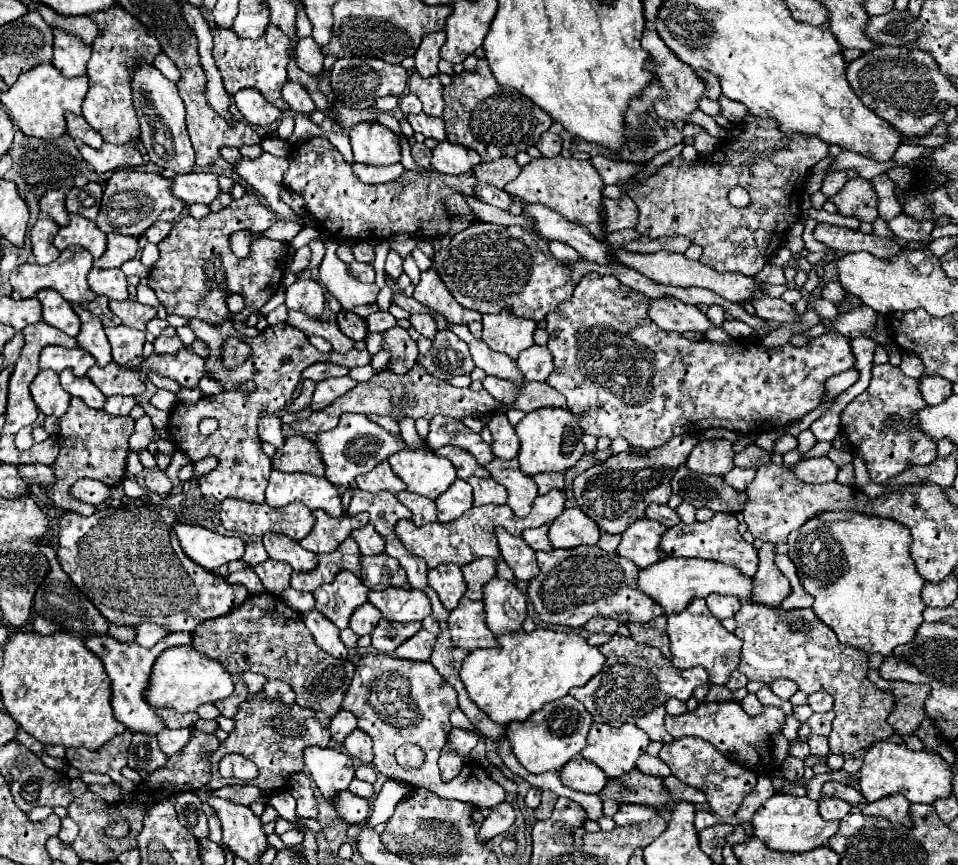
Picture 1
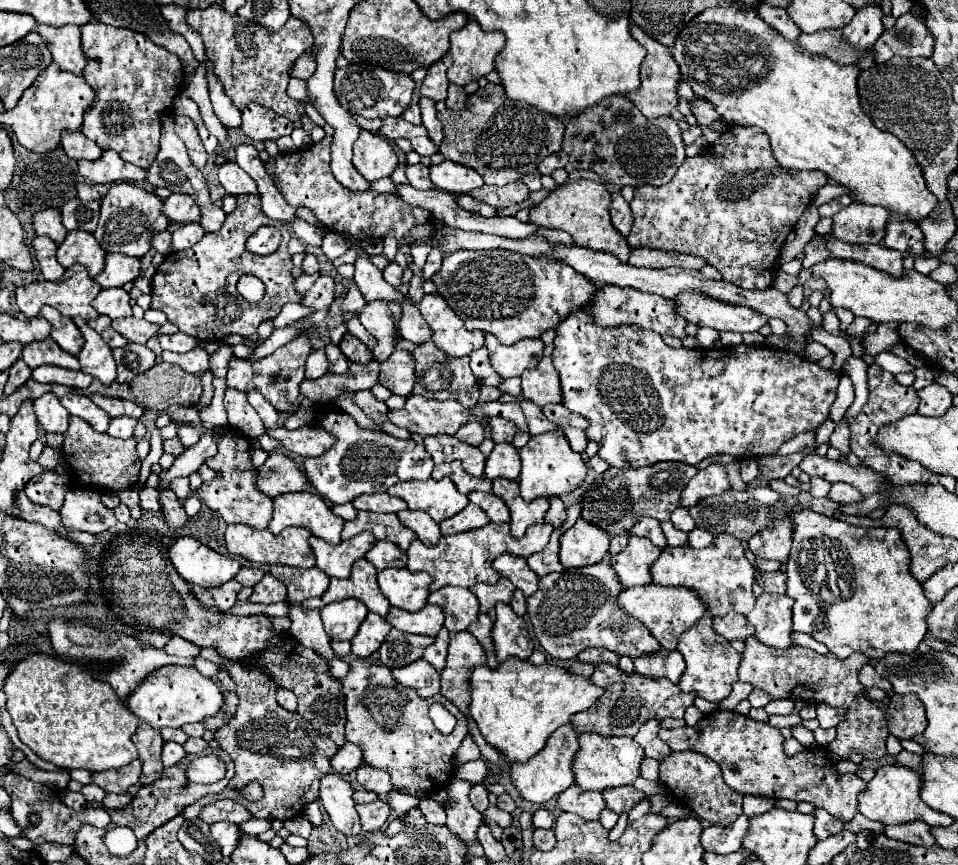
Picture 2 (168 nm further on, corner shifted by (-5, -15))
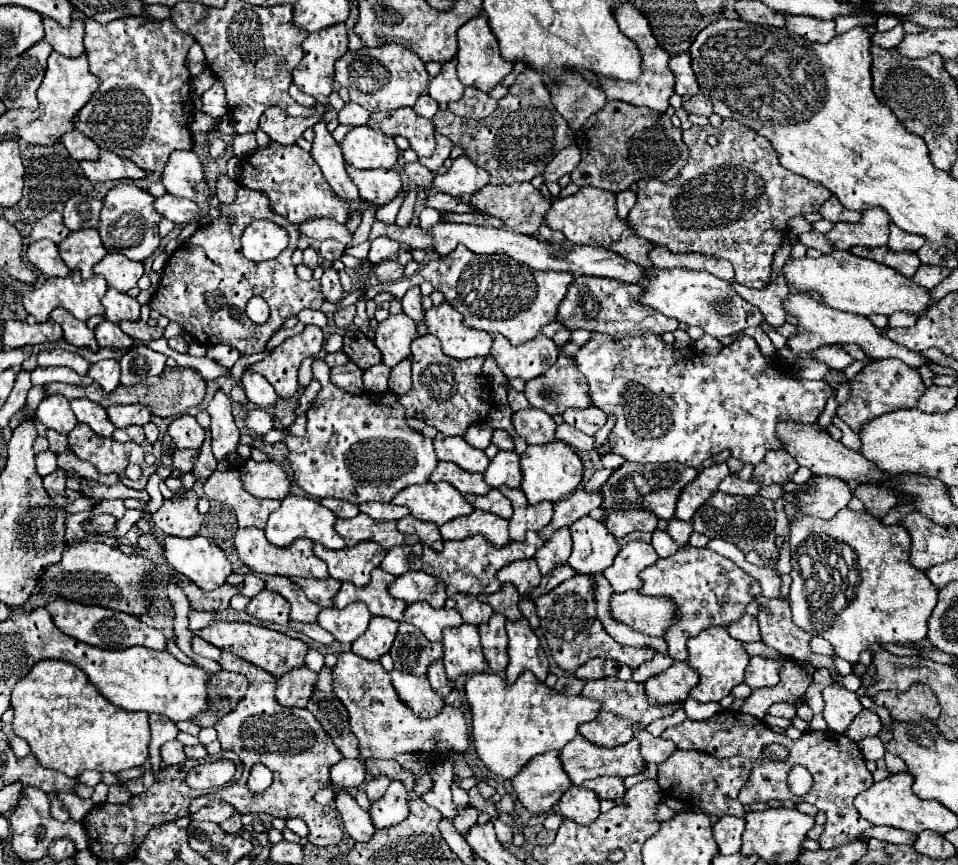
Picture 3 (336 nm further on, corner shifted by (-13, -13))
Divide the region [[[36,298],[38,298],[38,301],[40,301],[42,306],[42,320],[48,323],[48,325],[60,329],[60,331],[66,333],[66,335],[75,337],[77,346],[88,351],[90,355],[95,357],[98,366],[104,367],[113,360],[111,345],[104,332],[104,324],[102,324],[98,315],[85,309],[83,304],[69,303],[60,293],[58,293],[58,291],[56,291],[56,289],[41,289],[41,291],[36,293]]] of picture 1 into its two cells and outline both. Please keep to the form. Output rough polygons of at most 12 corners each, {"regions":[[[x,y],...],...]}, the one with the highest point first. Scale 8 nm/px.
{"regions":[[[56,289],[36,298],[42,320],[70,337],[81,327],[78,315]],[[71,303],[81,321],[77,346],[100,367],[113,360],[111,345],[98,315]]]}

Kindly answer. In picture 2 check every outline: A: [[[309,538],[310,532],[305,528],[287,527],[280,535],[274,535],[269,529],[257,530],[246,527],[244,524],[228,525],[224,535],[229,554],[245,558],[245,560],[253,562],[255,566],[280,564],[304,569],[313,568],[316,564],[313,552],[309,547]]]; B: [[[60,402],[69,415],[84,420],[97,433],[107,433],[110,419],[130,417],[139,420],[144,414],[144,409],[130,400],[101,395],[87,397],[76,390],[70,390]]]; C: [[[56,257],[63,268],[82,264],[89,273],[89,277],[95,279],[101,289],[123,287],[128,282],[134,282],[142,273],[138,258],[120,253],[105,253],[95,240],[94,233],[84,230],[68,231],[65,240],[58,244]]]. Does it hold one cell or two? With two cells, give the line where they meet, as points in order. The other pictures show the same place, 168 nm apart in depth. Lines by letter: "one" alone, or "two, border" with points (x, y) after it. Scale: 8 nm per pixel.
A: one
B: two, border (91, 397), (90, 399), (110, 418)
C: two, border (106, 253), (104, 266), (93, 278)

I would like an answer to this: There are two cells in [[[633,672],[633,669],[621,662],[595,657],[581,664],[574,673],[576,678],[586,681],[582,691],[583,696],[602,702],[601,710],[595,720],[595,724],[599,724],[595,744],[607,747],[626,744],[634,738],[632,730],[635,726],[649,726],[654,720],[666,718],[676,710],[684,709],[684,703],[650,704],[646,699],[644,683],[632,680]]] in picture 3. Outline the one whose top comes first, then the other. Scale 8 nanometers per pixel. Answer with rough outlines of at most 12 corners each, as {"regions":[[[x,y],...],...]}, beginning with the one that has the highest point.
{"regions":[[[595,657],[574,673],[582,681],[606,677],[632,679],[633,669],[612,659]],[[606,677],[586,681],[585,697],[602,702],[595,744],[634,738],[684,703],[650,704],[644,683]]]}

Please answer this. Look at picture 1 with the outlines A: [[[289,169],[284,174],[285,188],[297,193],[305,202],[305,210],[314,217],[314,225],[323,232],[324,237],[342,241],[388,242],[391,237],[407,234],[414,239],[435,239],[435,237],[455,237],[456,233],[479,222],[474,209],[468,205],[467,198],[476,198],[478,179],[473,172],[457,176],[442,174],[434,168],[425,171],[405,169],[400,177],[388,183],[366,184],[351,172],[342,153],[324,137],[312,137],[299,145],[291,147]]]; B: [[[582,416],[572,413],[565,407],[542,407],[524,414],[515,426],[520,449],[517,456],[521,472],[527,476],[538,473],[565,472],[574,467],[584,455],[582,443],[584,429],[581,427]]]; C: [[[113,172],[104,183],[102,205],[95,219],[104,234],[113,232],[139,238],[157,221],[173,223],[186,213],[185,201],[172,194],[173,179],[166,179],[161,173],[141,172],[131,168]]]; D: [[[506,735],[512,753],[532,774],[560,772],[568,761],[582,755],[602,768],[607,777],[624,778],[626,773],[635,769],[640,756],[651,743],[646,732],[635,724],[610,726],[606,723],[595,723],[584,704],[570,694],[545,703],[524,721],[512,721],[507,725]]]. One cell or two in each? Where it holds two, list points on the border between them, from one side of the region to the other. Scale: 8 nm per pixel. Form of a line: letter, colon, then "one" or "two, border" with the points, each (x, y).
A: one
B: one
C: one
D: two, border (594, 722), (589, 727), (586, 744), (581, 749), (581, 754)

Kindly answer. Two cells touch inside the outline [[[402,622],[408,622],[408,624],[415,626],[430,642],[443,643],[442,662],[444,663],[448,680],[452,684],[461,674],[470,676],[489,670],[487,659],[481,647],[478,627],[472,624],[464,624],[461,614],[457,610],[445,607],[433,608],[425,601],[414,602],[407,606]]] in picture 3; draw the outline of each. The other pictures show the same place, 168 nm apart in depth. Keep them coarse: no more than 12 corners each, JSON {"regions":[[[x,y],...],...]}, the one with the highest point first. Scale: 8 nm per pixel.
{"regions":[[[425,601],[408,605],[402,622],[430,642],[464,623],[457,610],[433,608]],[[477,626],[444,630],[442,662],[452,684],[489,670]]]}

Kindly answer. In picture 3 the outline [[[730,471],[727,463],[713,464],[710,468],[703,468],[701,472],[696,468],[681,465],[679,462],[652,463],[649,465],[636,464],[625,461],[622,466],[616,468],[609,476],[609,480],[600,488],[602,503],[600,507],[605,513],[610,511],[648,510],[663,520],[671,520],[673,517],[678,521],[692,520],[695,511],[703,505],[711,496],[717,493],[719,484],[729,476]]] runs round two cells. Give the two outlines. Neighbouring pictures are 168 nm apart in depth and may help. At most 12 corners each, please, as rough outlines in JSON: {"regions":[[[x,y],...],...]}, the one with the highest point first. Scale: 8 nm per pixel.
{"regions":[[[625,461],[600,488],[605,513],[671,520],[699,470]],[[727,463],[703,468],[678,495],[674,518],[692,520],[729,474]]]}

